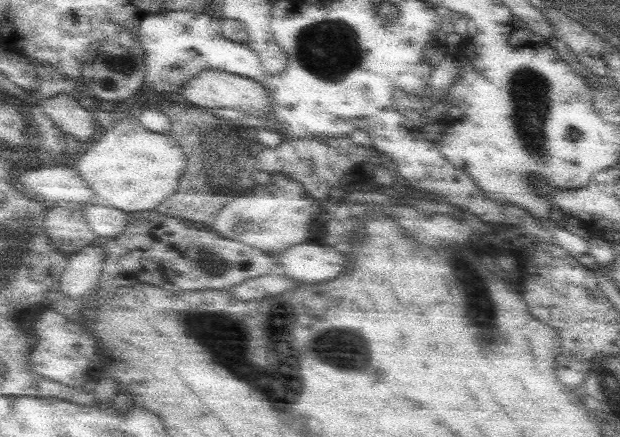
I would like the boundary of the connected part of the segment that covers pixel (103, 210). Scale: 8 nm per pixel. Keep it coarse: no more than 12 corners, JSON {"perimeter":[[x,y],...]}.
{"perimeter":[[108,202],[81,209],[100,237],[116,237],[131,223],[131,213]]}

